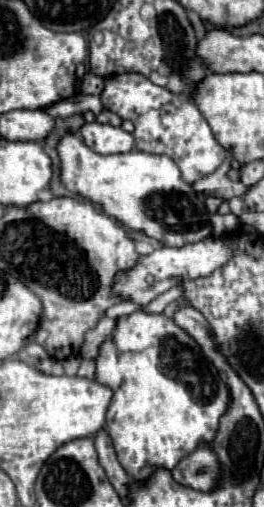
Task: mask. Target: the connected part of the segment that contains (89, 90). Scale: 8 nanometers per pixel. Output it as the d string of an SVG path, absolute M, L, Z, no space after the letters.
M88 72L81 79L80 90L84 95L100 95L104 88L104 79Z

